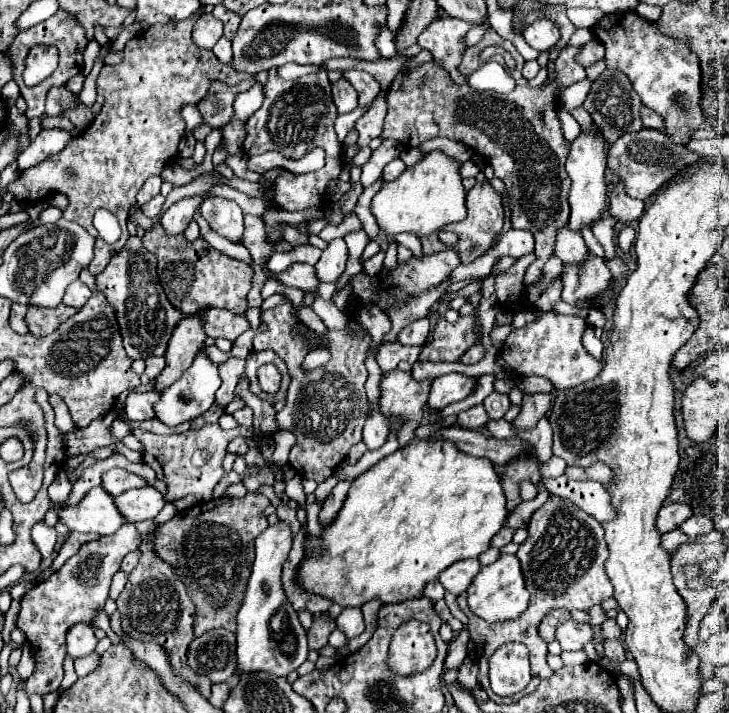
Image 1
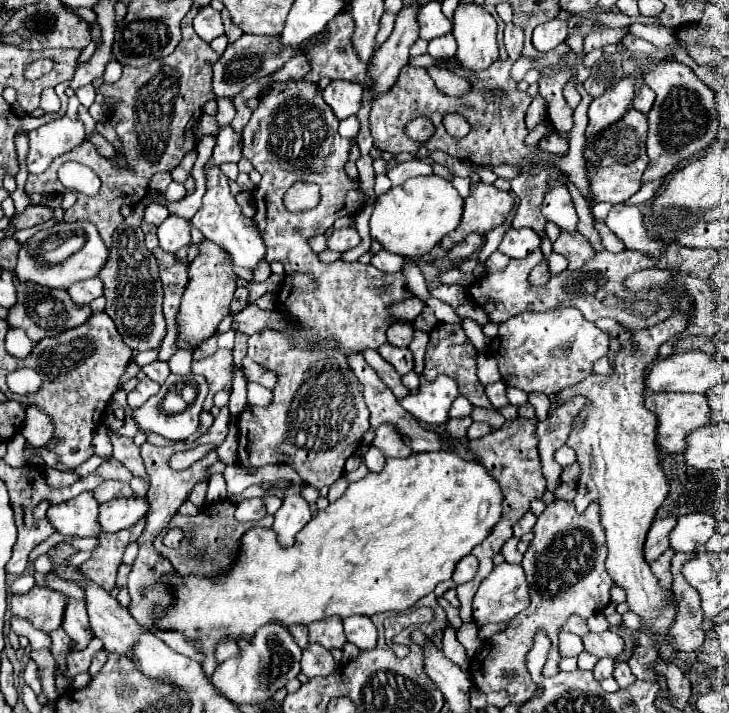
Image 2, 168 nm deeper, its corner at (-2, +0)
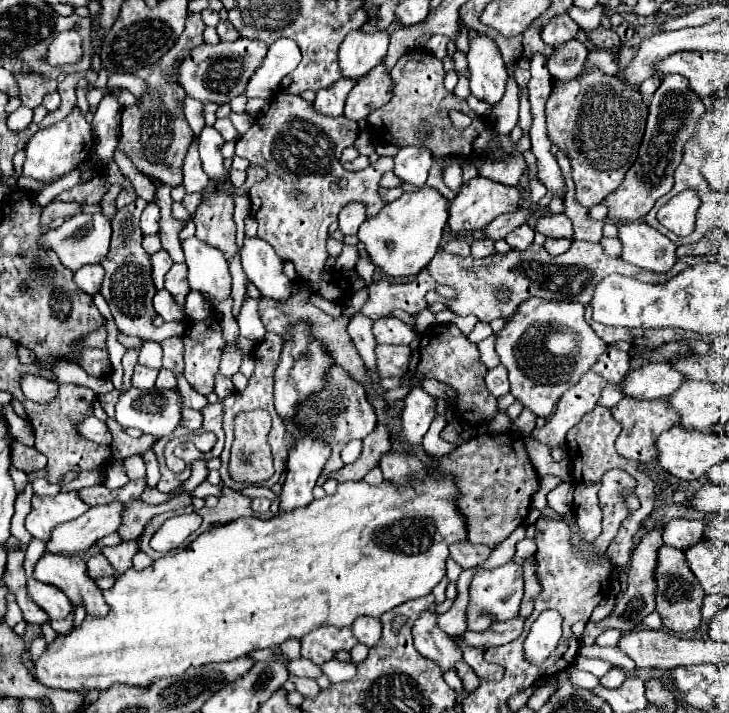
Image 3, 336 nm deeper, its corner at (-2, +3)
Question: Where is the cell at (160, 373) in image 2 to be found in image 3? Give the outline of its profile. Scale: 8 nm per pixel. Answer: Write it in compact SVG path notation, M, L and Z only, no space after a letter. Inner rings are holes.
M161 368L161 370L159 370L159 376L157 376L157 388L167 390L167 388L175 388L175 386L177 386L177 378L175 378L175 374L173 374L171 370Z

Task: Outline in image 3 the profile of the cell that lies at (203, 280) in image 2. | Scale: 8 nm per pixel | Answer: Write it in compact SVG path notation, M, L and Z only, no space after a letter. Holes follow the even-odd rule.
M227 184L227 190L223 190L223 194L211 194L209 188L207 200L193 214L193 222L197 226L195 236L201 242L221 250L225 260L231 260L237 254L239 248L235 242L231 184Z

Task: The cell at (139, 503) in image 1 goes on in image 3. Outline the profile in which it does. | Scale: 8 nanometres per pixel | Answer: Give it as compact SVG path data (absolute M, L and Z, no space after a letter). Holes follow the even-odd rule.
M109 502L99 504L87 510L87 514L55 528L51 534L51 542L47 542L47 550L55 554L77 554L93 546L99 538L117 532L121 526L125 504Z

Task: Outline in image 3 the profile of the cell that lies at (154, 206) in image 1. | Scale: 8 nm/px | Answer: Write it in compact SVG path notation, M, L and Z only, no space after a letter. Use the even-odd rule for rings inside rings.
M147 204L147 208L141 214L141 230L143 234L159 234L159 206Z

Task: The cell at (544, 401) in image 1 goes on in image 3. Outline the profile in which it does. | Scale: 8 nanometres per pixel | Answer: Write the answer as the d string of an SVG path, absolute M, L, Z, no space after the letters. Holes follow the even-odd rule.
M509 434L473 436L449 456L441 458L439 472L457 476L457 484L463 492L459 510L467 520L469 542L489 546L491 550L525 522L531 498L539 490L539 476L531 464L525 442L513 440Z

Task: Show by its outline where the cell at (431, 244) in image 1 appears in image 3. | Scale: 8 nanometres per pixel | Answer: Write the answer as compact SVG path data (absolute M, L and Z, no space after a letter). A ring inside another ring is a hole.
M477 176L469 182L463 182L461 190L457 192L457 198L449 206L449 228L453 234L461 232L475 232L481 230L487 222L497 218L505 212L515 212L519 202L519 190L513 186L503 186L493 180L487 180L483 176Z

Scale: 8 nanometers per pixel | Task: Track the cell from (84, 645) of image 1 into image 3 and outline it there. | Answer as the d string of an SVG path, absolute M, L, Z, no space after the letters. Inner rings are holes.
M27 580L27 590L31 594L31 598L53 618L53 620L61 620L67 618L73 610L71 600L55 586L51 584L43 584L39 580Z

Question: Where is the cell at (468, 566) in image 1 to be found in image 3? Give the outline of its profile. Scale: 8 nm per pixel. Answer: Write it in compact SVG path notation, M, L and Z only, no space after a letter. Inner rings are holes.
M459 542L455 546L451 546L451 558L463 568L473 568L477 564L481 564L483 560L487 560L487 556L491 554L491 550L487 546L475 546L471 542Z

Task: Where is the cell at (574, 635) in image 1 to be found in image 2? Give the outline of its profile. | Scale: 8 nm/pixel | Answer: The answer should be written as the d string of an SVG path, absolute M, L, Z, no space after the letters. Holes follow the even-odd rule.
M605 631L605 633L587 633L581 637L585 651L597 655L597 657L613 657L619 659L619 655L625 649L625 641L613 633L613 631Z

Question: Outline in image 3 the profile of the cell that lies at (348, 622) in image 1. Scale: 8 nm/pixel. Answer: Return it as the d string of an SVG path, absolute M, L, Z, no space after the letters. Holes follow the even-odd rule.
M359 616L353 622L351 630L353 630L353 636L359 638L359 642L365 644L365 646L369 646L369 648L373 648L379 642L379 638L381 638L381 622L375 620L375 618Z

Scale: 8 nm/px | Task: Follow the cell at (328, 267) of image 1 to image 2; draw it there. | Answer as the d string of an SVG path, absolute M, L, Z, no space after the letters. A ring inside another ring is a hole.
M345 227L339 231L333 231L329 237L329 249L331 251L349 251L351 247L361 243L361 235L357 233L355 227Z

